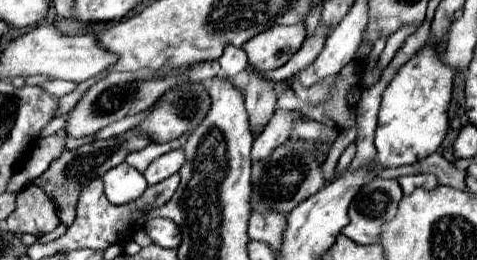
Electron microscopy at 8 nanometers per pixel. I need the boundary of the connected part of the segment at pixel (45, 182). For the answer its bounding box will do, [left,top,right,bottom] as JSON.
[35,138,131,226]

